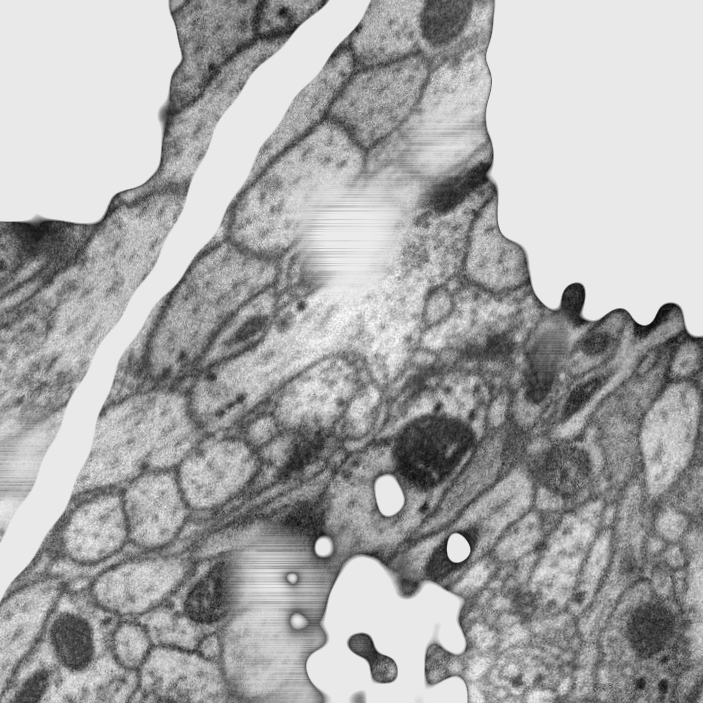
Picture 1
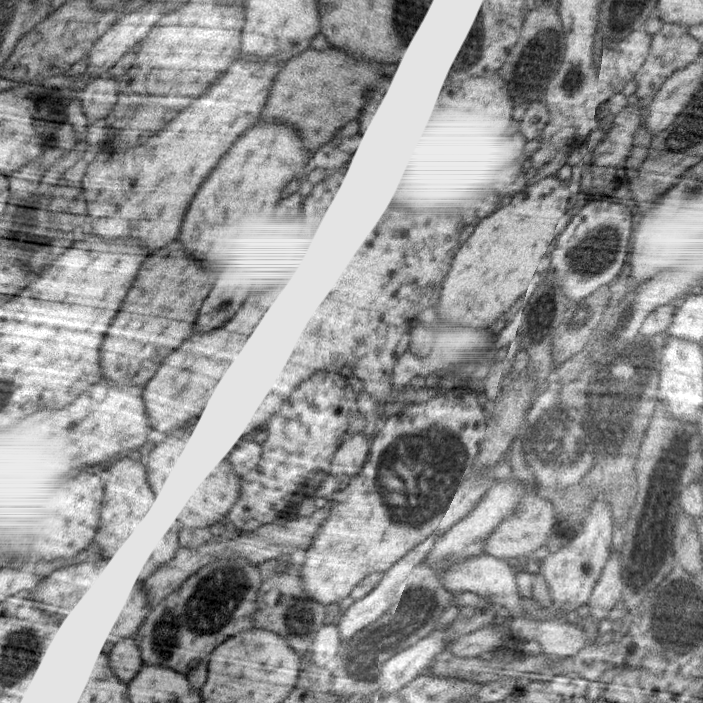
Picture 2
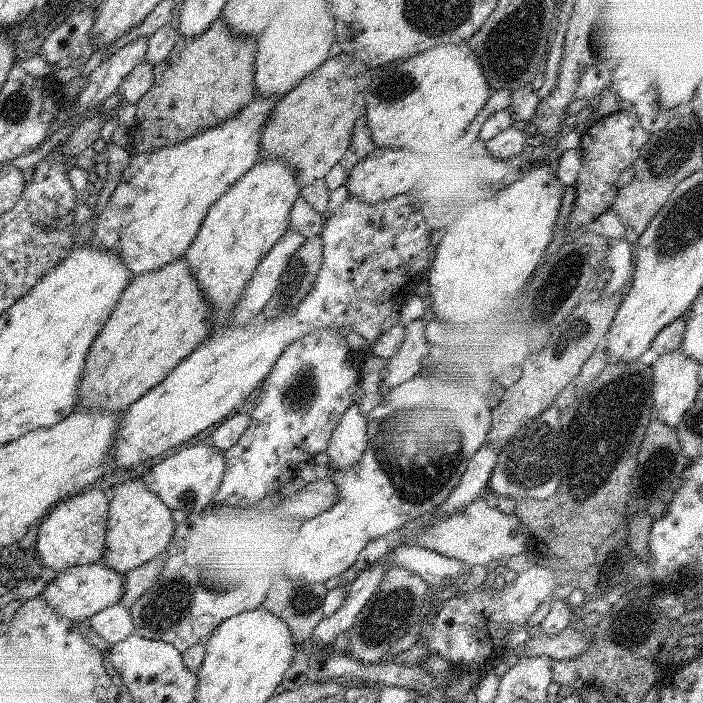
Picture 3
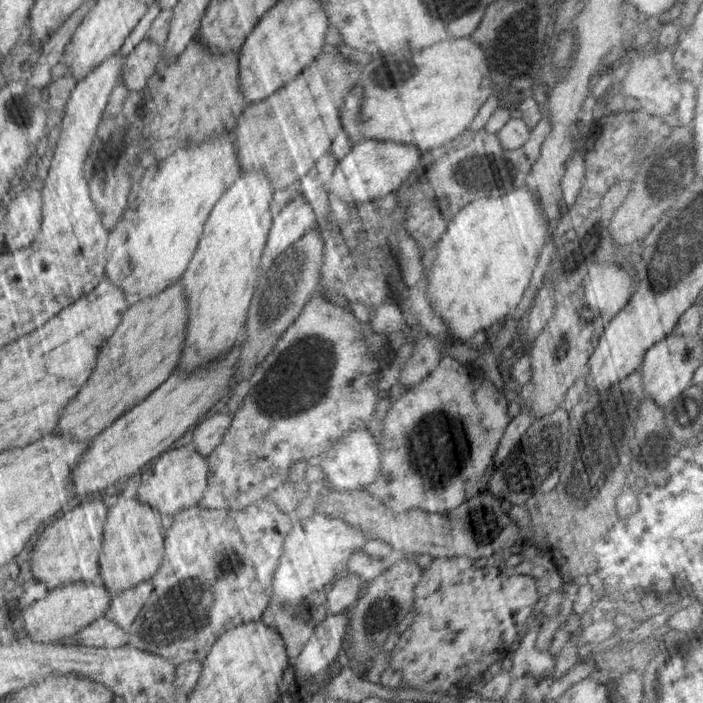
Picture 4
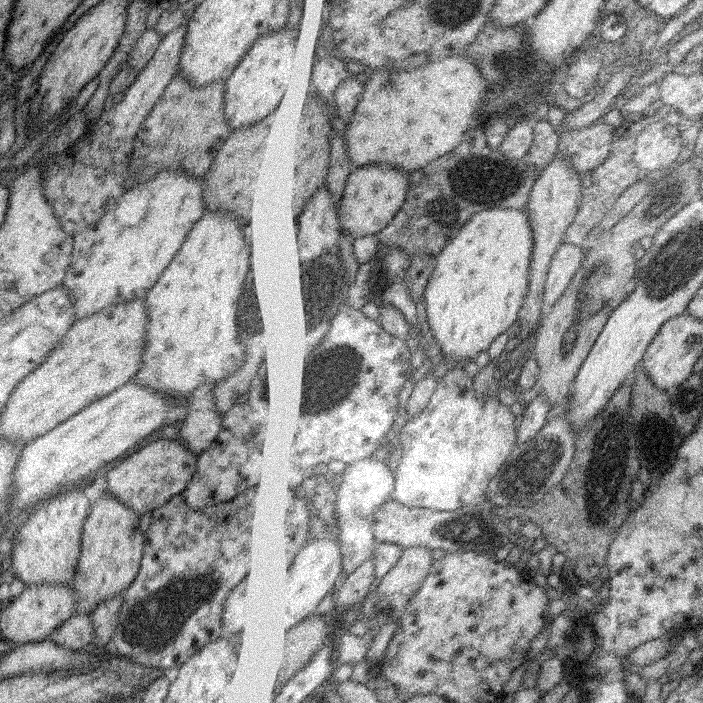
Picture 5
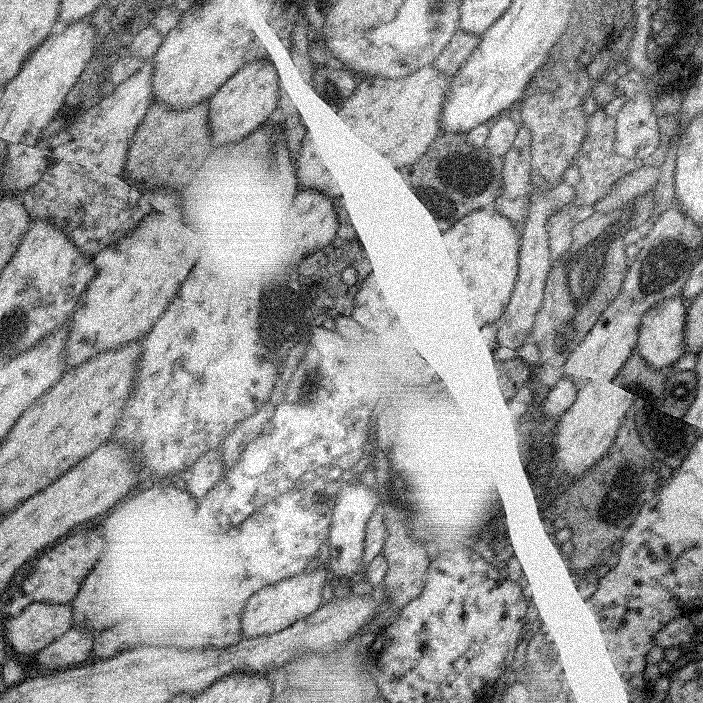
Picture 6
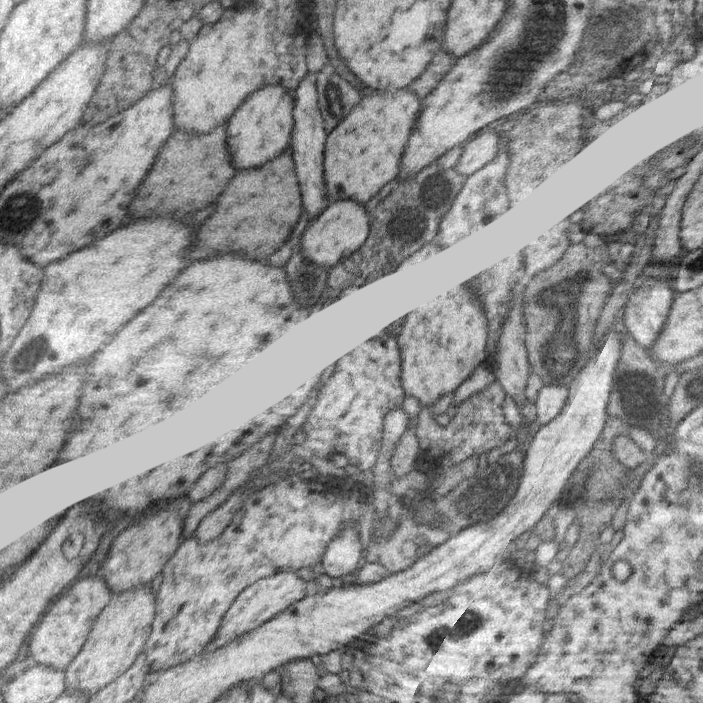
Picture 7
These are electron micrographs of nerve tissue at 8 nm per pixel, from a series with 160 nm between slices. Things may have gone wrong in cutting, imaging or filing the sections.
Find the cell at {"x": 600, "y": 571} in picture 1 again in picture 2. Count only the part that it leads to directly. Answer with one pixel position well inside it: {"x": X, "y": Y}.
{"x": 609, "y": 591}

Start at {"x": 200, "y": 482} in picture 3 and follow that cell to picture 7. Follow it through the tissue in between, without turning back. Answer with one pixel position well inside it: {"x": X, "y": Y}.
{"x": 139, "y": 555}

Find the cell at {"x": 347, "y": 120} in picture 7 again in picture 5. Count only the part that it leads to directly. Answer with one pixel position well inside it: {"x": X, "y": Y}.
{"x": 410, "y": 118}

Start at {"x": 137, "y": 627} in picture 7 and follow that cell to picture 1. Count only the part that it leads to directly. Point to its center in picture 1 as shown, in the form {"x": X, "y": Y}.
{"x": 155, "y": 511}

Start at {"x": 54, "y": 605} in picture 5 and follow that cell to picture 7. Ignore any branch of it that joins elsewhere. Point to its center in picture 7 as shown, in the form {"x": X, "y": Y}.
{"x": 39, "y": 688}

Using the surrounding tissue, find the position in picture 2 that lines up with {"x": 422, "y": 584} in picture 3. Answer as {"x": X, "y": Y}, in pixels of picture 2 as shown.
{"x": 436, "y": 581}

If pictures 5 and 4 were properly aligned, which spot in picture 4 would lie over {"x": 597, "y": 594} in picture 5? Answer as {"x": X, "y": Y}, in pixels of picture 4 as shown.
{"x": 577, "y": 577}

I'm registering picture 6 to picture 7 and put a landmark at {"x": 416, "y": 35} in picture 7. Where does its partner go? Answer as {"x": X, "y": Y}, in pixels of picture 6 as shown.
{"x": 421, "y": 27}

